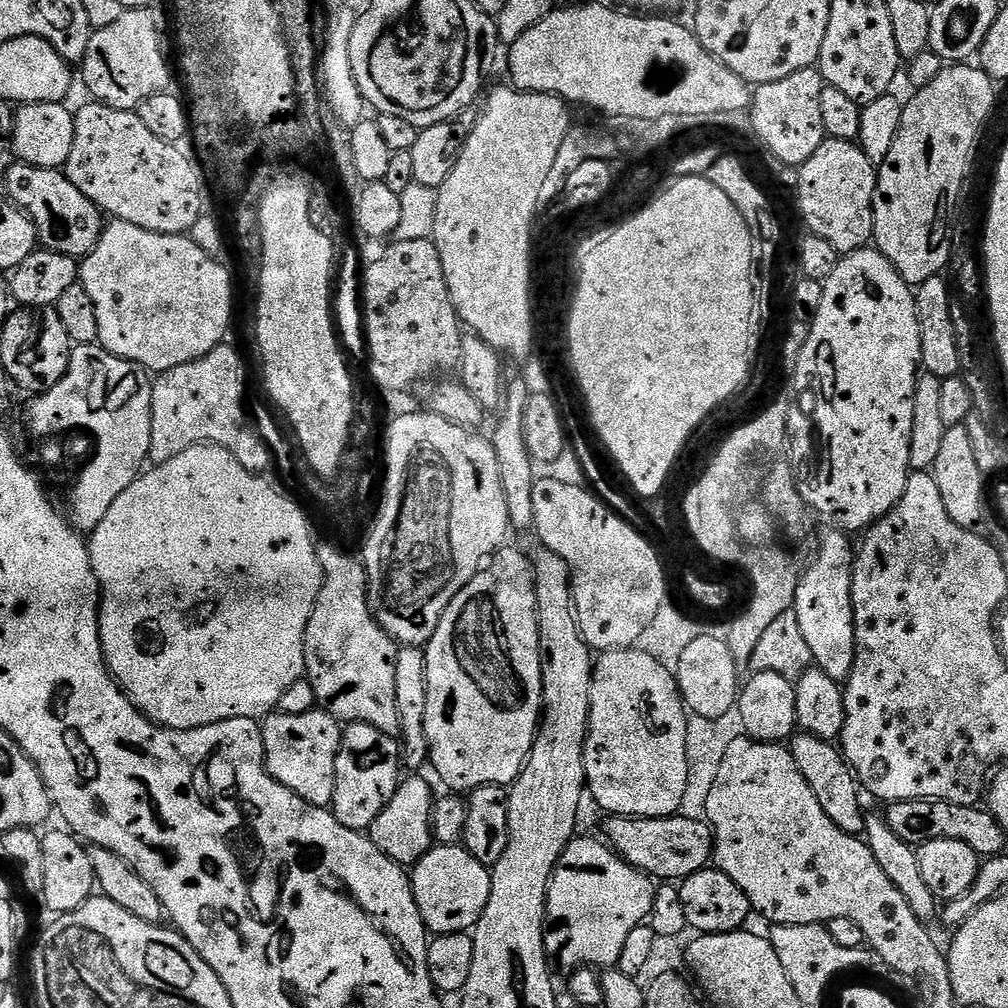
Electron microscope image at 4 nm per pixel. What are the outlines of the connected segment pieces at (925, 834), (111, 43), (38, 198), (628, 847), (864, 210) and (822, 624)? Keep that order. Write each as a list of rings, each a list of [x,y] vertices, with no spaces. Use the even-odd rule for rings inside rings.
[[[897,800],[887,805],[886,821],[890,830],[902,838],[902,842],[919,846],[934,842],[934,838],[954,838],[954,842],[966,842],[981,858],[999,856],[1005,851],[1006,834],[992,813],[980,806],[958,806],[945,800]]]
[[[151,7],[125,8],[122,18],[93,31],[82,61],[84,84],[93,101],[130,112],[139,109],[146,98],[169,91],[168,83],[172,76],[174,80],[174,72],[168,69],[168,60],[160,45],[160,28],[152,11]]]
[[[23,162],[13,165],[4,180],[4,192],[34,222],[39,247],[77,258],[90,255],[104,233],[105,213],[78,190],[78,186],[74,186],[74,182],[70,182],[70,178],[61,169],[43,168]]]
[[[679,815],[662,818],[639,816],[608,816],[605,819],[603,839],[620,859],[645,872],[649,878],[683,882],[690,874],[709,867],[714,856],[712,829],[703,820]]]
[[[825,138],[806,163],[799,165],[797,172],[800,173],[796,176],[796,204],[807,231],[818,238],[826,238],[841,254],[869,247],[873,239],[872,203],[877,171],[877,165],[866,158],[859,143]]]
[[[831,531],[820,540],[820,553],[813,560],[811,557],[810,563],[803,569],[796,587],[794,609],[802,635],[810,646],[813,665],[830,674],[830,678],[844,682],[850,674],[856,653],[852,605],[854,544],[848,541],[851,539],[843,531]]]

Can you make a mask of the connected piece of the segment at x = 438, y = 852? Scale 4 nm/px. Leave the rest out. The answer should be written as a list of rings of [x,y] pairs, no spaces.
[[[436,846],[411,869],[410,879],[412,893],[418,902],[418,910],[424,919],[424,927],[432,934],[450,934],[451,932],[468,932],[475,929],[486,902],[490,902],[492,873],[489,865],[478,862],[463,846]]]

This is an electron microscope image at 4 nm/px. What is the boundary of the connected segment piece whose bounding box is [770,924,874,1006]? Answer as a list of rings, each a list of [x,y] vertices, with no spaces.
[[[778,924],[771,931],[774,954],[778,954],[782,970],[786,970],[786,978],[790,978],[798,998],[805,1006],[818,1003],[823,998],[828,983],[839,972],[844,972],[847,968],[868,968],[872,960],[874,964],[873,953],[867,947],[846,950],[846,946],[838,946],[838,942],[830,938],[827,927],[823,924]]]

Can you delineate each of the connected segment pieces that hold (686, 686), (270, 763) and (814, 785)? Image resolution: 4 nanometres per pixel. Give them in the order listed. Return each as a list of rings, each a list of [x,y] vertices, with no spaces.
[[[705,634],[694,638],[694,642],[690,642],[690,646],[680,652],[679,658],[674,661],[674,675],[684,706],[693,717],[717,722],[731,712],[733,715],[742,687],[742,675],[736,669],[734,657],[734,651],[720,634]]]
[[[313,710],[306,714],[282,714],[275,711],[262,720],[264,765],[279,784],[286,786],[286,790],[314,806],[328,808],[334,798],[341,735],[341,721],[329,712]]]
[[[807,734],[793,735],[790,751],[798,770],[802,770],[802,778],[806,778],[810,790],[814,790],[814,798],[818,798],[822,810],[826,810],[826,818],[830,818],[838,830],[849,832],[851,836],[860,836],[866,828],[866,811],[860,805],[862,792],[843,751],[831,740]]]

